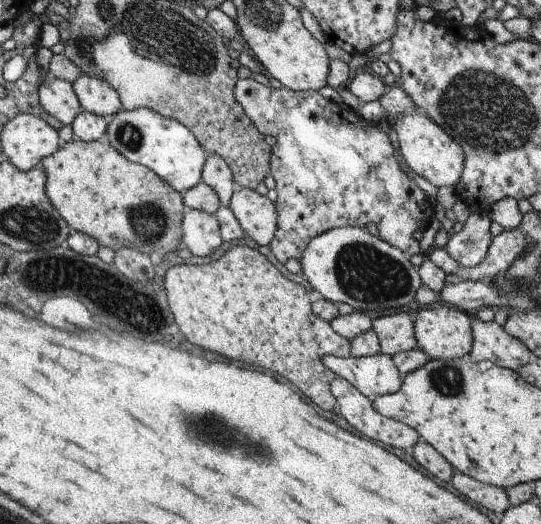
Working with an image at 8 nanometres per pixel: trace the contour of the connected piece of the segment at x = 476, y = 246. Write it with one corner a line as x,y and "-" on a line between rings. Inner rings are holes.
474,212
463,223
462,230
449,237
443,247
460,265
474,267
485,257
493,240
488,213

